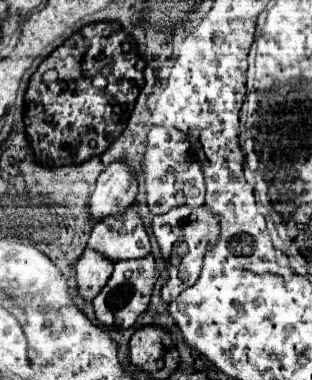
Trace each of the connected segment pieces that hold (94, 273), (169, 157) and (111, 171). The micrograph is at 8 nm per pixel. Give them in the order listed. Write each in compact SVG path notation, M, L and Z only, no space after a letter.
M86 248L82 258L76 264L76 274L78 274L78 292L82 298L92 300L96 294L106 286L110 274L112 274L114 264L106 262L102 254L94 254L94 250Z
M154 126L148 132L148 144L144 154L144 176L146 176L146 196L148 208L152 214L164 214L178 206L202 206L206 196L204 172L192 150L192 144L186 134L176 128Z
M112 162L96 180L94 194L90 196L90 212L94 220L110 214L124 212L134 202L138 192L136 174L124 162Z

